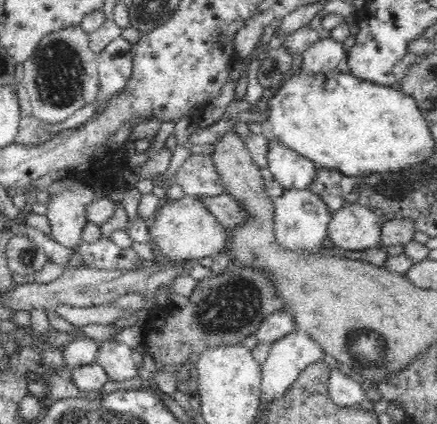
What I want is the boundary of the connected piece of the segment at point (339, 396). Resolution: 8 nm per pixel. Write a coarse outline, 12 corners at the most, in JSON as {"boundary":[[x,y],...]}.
{"boundary":[[332,367],[327,396],[338,408],[368,399],[362,384]]}

